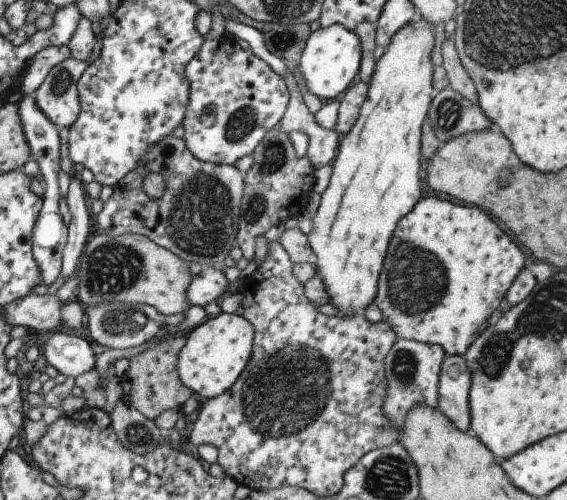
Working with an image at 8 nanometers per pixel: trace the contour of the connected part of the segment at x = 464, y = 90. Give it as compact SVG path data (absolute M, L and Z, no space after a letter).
M454 33L445 34L442 41L440 54L442 57L441 66L448 78L449 88L458 92L462 98L466 98L470 104L475 104L477 100L476 88L466 70L458 58L455 44Z

